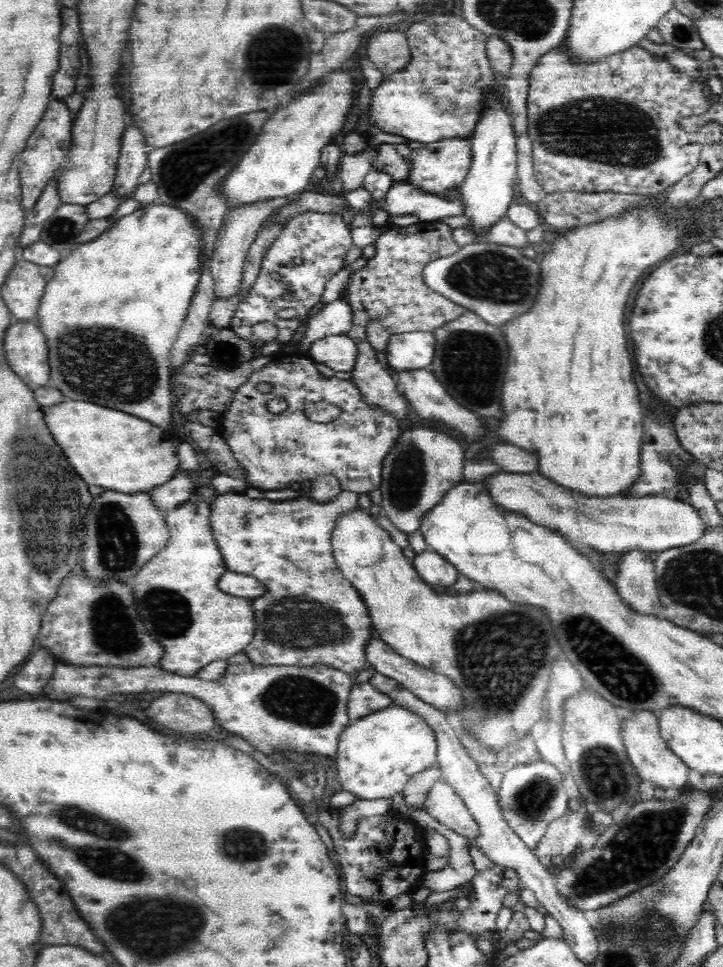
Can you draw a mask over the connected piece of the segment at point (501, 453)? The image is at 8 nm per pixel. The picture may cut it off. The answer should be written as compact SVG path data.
M498 443L490 452L492 462L507 473L537 472L538 455L510 443Z

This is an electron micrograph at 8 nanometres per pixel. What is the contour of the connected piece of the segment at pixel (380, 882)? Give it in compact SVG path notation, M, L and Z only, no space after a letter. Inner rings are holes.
M328 808L317 814L317 823L330 834L339 862L344 866L345 886L348 894L364 896L368 902L378 904L397 894L418 890L429 871L424 866L425 856L430 853L425 845L428 830L414 824L413 816L406 816L390 809L388 813L358 818L358 826L351 835L342 834L341 809Z

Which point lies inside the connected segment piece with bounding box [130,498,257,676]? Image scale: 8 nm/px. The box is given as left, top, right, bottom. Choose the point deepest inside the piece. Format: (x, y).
(196, 624)

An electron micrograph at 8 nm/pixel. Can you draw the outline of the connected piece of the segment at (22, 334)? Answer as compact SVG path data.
M35 321L12 322L6 330L4 352L10 368L30 388L46 385L50 378L48 345Z

